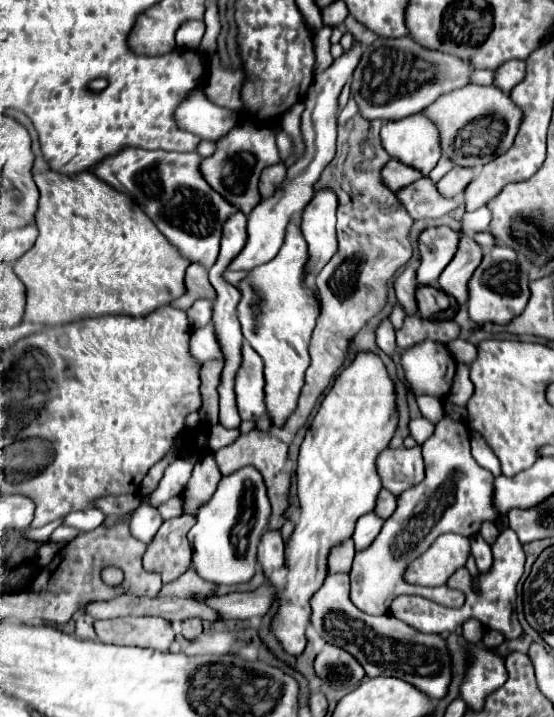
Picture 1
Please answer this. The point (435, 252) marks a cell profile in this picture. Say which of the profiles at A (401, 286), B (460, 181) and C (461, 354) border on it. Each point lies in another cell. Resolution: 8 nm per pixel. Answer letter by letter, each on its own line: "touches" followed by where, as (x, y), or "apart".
A: touches (415, 275)
B: apart
C: apart

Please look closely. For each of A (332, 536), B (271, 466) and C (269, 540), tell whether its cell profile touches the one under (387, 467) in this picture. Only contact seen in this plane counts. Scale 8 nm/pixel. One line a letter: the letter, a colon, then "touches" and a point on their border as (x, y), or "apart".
A: touches (376, 466)
B: apart
C: apart

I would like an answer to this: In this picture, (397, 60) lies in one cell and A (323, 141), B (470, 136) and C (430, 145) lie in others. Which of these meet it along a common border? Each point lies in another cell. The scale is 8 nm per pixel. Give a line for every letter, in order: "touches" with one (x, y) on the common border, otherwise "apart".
A: touches (358, 63)
B: touches (444, 94)
C: touches (403, 117)

